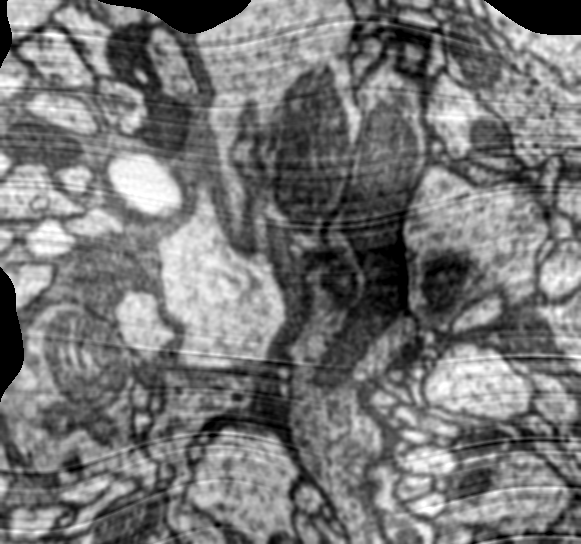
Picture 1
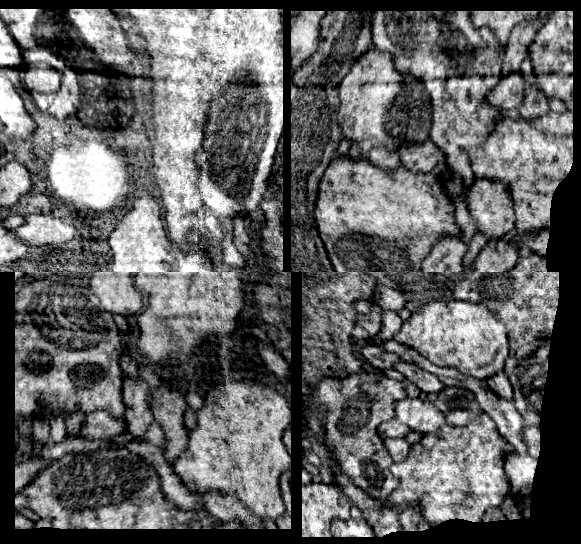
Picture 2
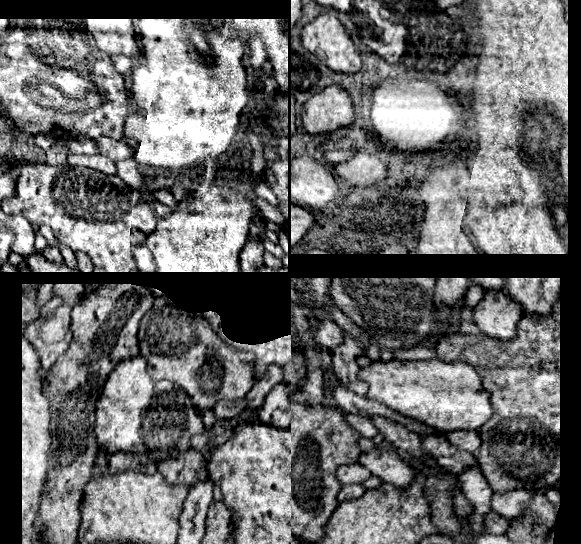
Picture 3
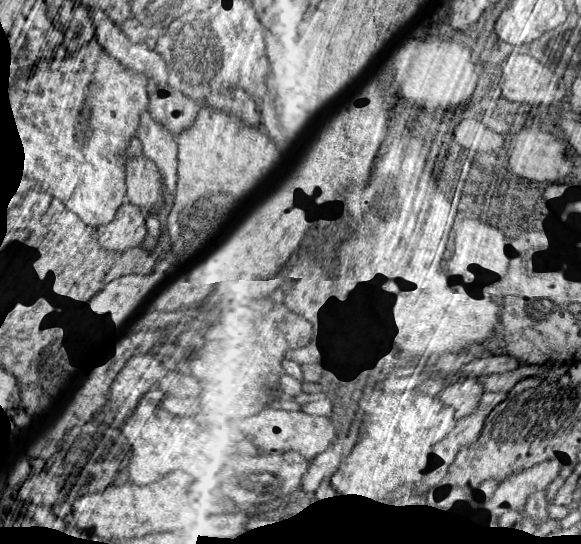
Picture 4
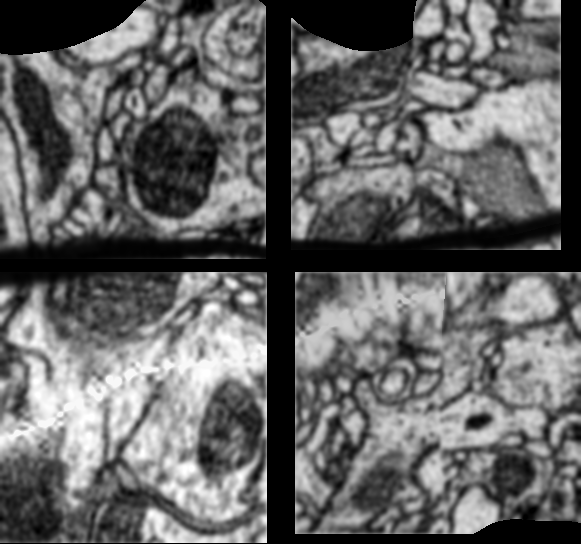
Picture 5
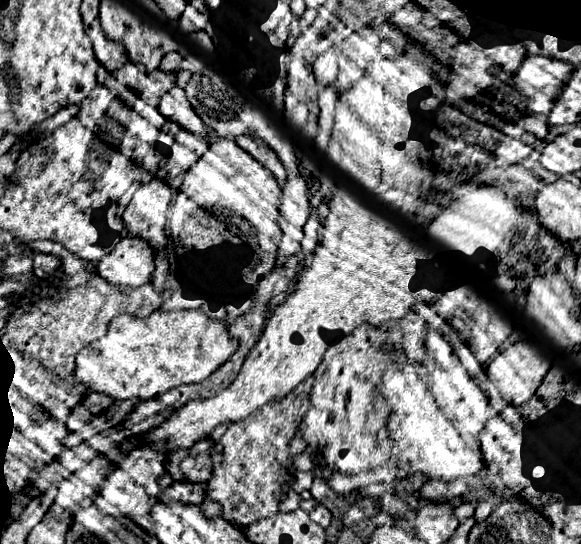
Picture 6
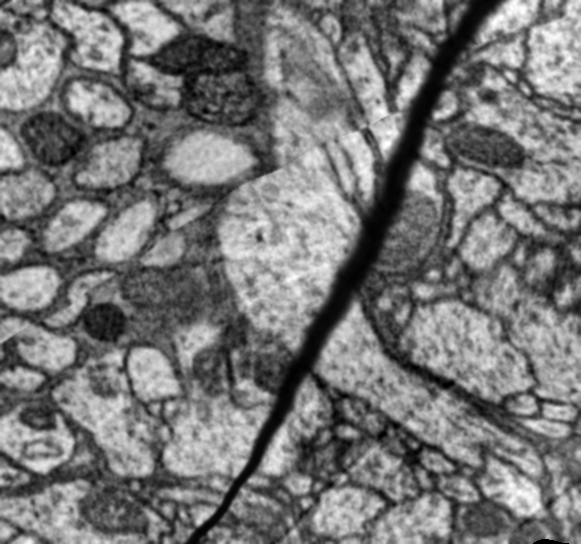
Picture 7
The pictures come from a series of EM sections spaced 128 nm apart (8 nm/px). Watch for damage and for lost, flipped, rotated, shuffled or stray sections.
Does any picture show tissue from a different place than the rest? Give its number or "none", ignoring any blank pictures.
5

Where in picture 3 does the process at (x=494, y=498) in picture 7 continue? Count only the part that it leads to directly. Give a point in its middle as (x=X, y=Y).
(x=384, y=463)

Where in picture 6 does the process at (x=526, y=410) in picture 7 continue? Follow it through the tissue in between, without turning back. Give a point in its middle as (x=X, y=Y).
(x=95, y=403)

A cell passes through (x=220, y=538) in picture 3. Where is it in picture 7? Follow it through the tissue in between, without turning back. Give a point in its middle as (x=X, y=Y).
(x=473, y=191)

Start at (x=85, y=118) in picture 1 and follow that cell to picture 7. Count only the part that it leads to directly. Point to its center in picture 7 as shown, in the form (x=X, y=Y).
(x=97, y=105)

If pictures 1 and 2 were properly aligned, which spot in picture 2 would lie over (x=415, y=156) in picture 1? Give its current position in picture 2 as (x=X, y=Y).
(x=329, y=134)

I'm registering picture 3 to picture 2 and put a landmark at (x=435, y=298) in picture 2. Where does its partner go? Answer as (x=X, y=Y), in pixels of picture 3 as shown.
(x=414, y=349)

